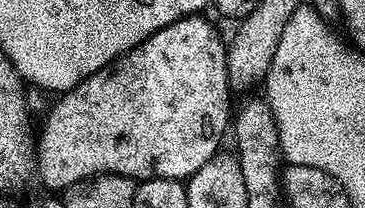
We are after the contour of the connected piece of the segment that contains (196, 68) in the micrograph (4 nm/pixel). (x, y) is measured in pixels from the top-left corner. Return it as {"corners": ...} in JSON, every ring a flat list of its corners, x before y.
{"corners":[[194,16,191,18,180,18,177,22,172,22,171,24,167,24,167,28,159,28,159,32,155,32,152,34,150,38,147,40,143,40,136,48,129,51,129,53,124,54,122,58,118,58,116,62,112,62,111,64,107,64,101,70,97,70,94,74,88,78,87,80,83,80,79,83,75,88,71,88,70,90,64,91,60,95,61,98,57,103,53,106,53,111,50,112,47,122,45,124,45,128,43,130,43,134,41,136,41,144,39,146,39,154,37,156,37,162,35,158,35,166,38,166,41,169,41,178,46,182,48,189,53,192,61,192,66,188,75,185,77,182,83,181,85,178,96,178,98,174,118,174,119,176,123,176,124,178,131,178,134,180,144,180,147,178,176,178,178,180,188,180,193,177,193,173,196,172,199,168,203,168,203,164,207,164,207,160,211,160,211,156,215,156,222,149,221,146,221,137,226,137,227,131,231,126,231,106,229,110,229,93,231,93,231,87,229,84,229,69,227,68,227,60,229,59,229,55,227,53,226,43,223,41,221,43,221,38,217,35,217,30,212,26,211,23,205,19,205,16]]}

